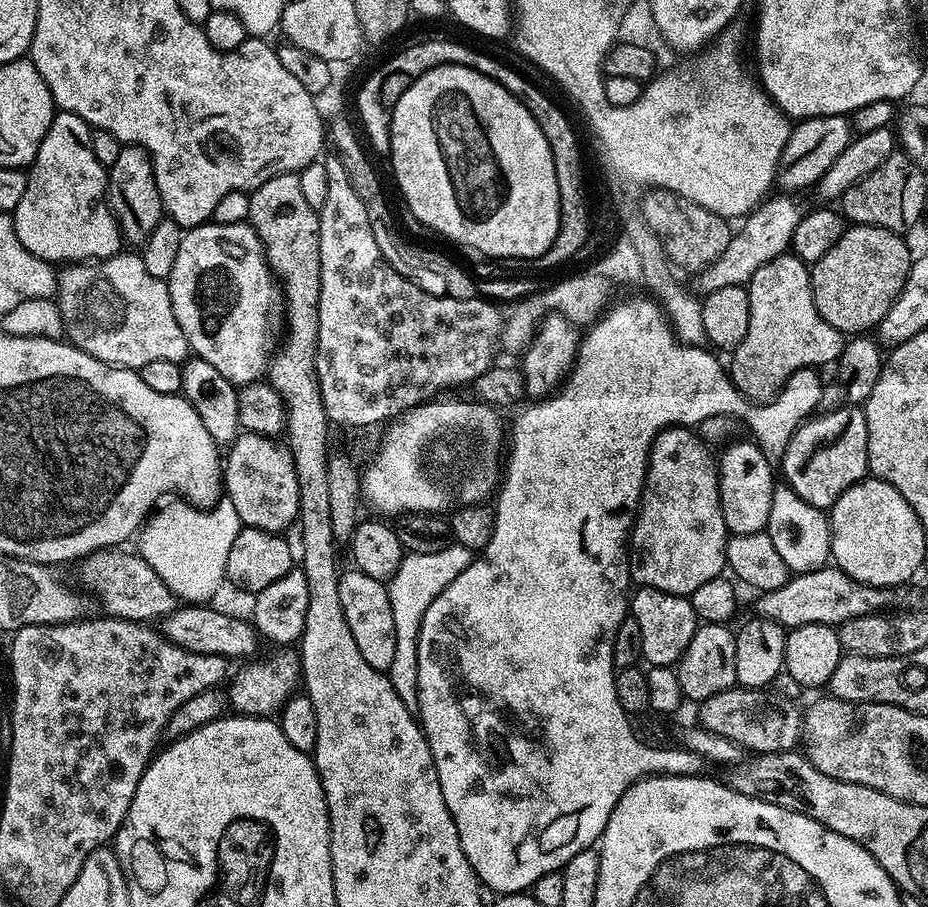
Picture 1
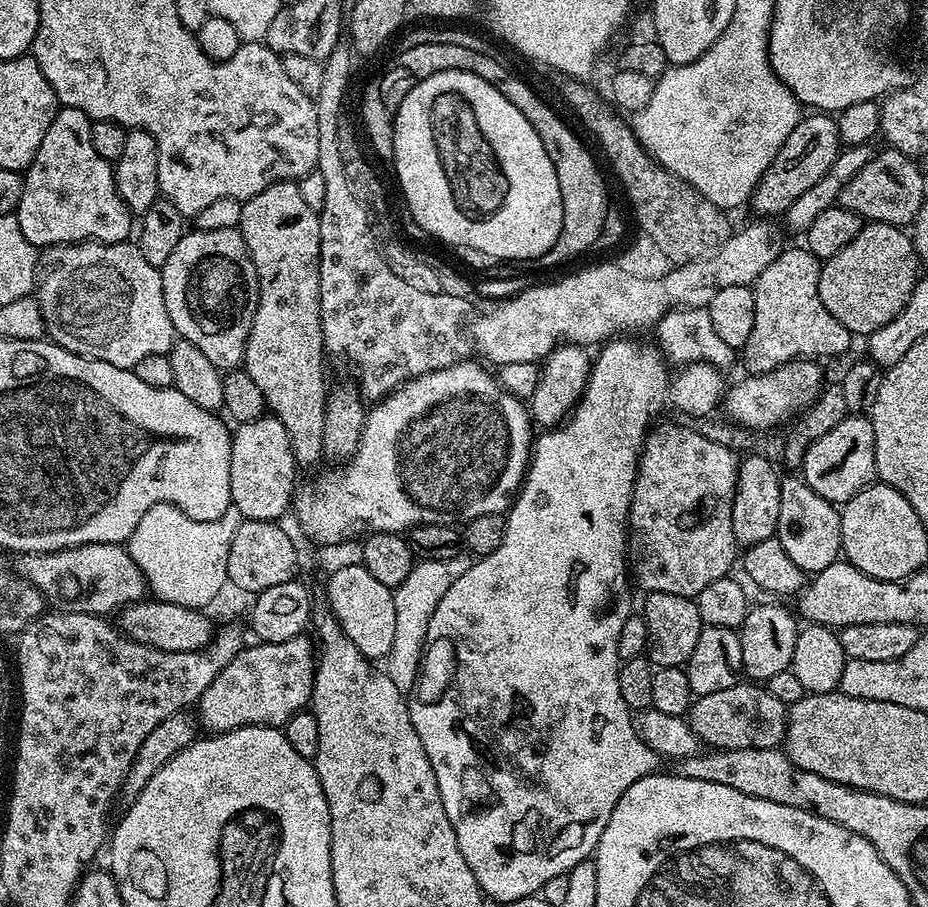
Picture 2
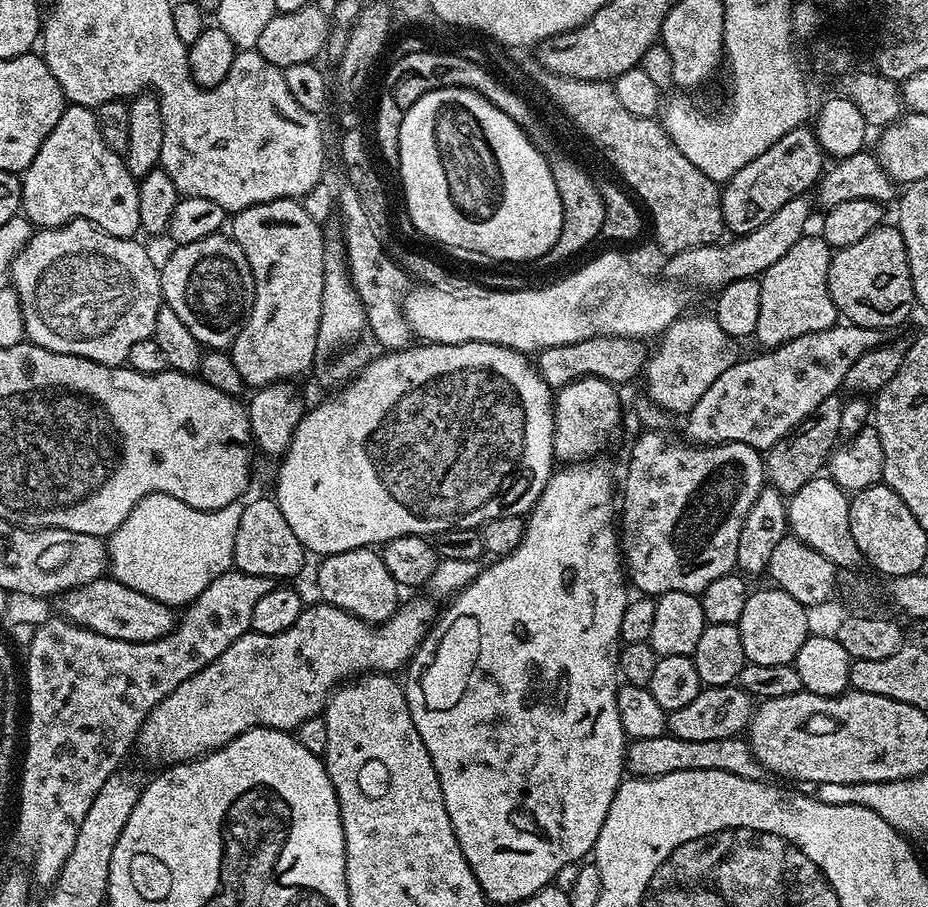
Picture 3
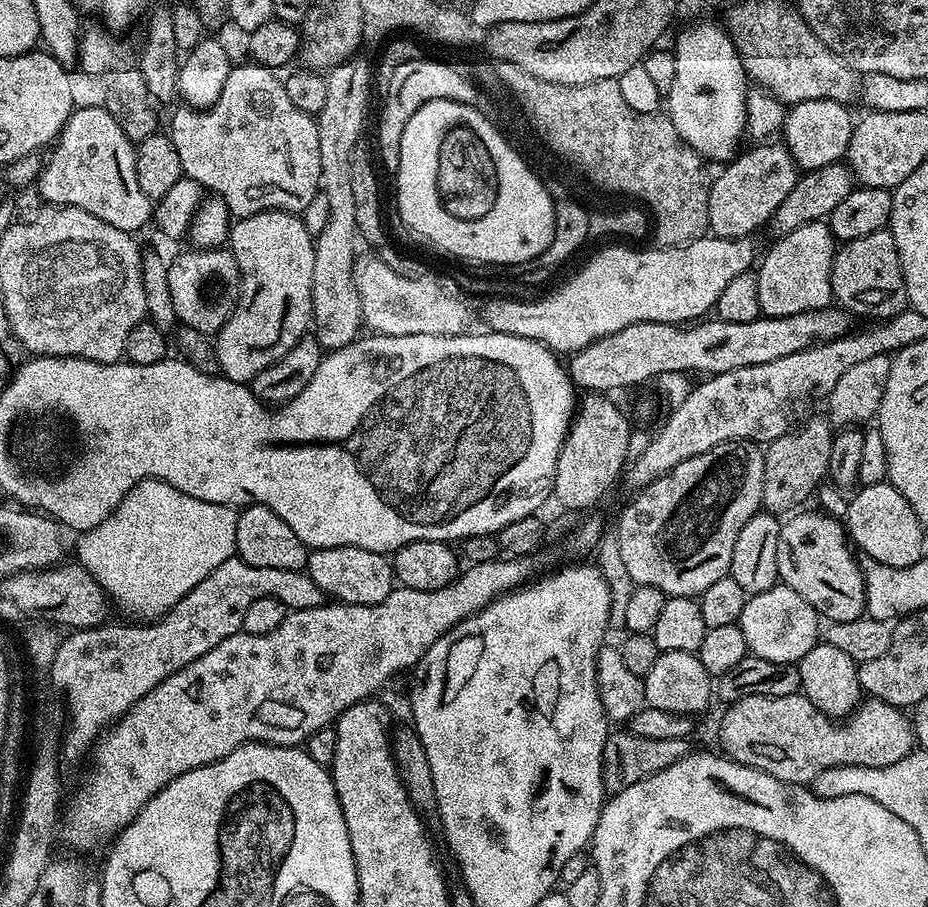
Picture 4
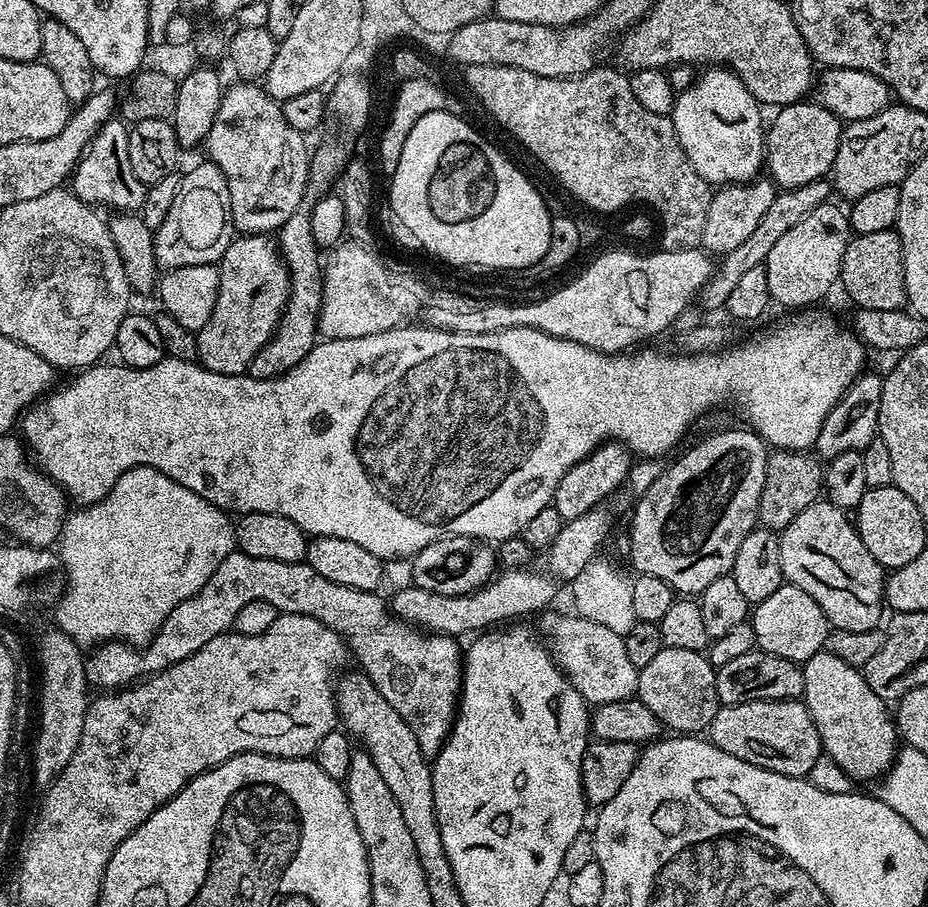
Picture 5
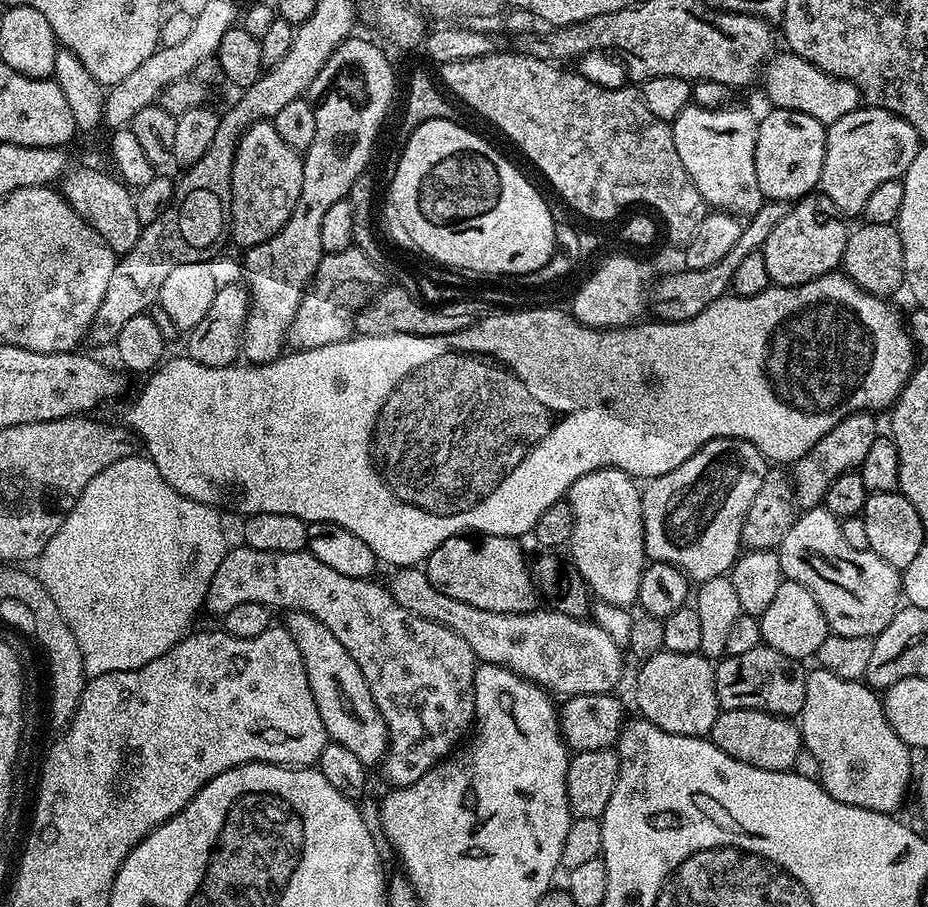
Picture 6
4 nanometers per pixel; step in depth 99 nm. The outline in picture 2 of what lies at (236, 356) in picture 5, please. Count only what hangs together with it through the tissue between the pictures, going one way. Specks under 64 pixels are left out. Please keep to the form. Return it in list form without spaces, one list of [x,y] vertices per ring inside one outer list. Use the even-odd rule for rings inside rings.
[[[282,180],[254,194],[240,206],[238,230],[246,242],[246,250],[254,262],[260,283],[260,300],[256,304],[242,370],[262,390],[264,403],[271,415],[277,416],[288,428],[297,465],[316,464],[324,451],[324,423],[328,388],[324,384],[324,335],[320,317],[320,217],[306,206],[299,183]]]

